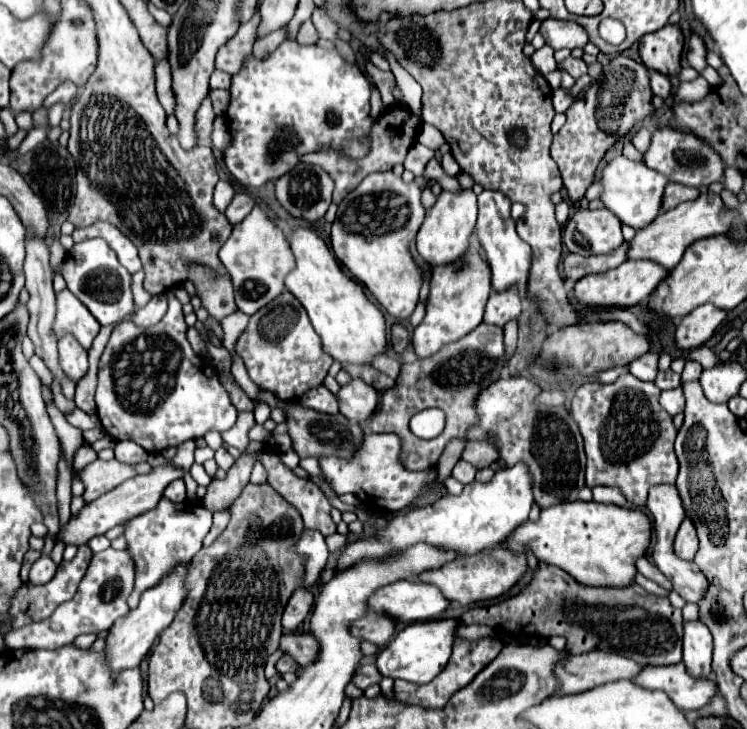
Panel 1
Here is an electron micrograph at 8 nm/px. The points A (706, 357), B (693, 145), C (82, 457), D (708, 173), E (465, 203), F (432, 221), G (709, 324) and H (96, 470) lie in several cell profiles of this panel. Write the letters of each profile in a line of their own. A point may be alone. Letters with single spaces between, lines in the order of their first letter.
A
B D
C
E F
G
H

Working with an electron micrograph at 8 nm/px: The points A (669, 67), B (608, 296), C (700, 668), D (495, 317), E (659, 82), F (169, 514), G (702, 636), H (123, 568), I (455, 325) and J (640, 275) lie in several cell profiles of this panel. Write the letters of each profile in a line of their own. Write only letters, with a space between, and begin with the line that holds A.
A
B J
C G
D
E
F
H
I

